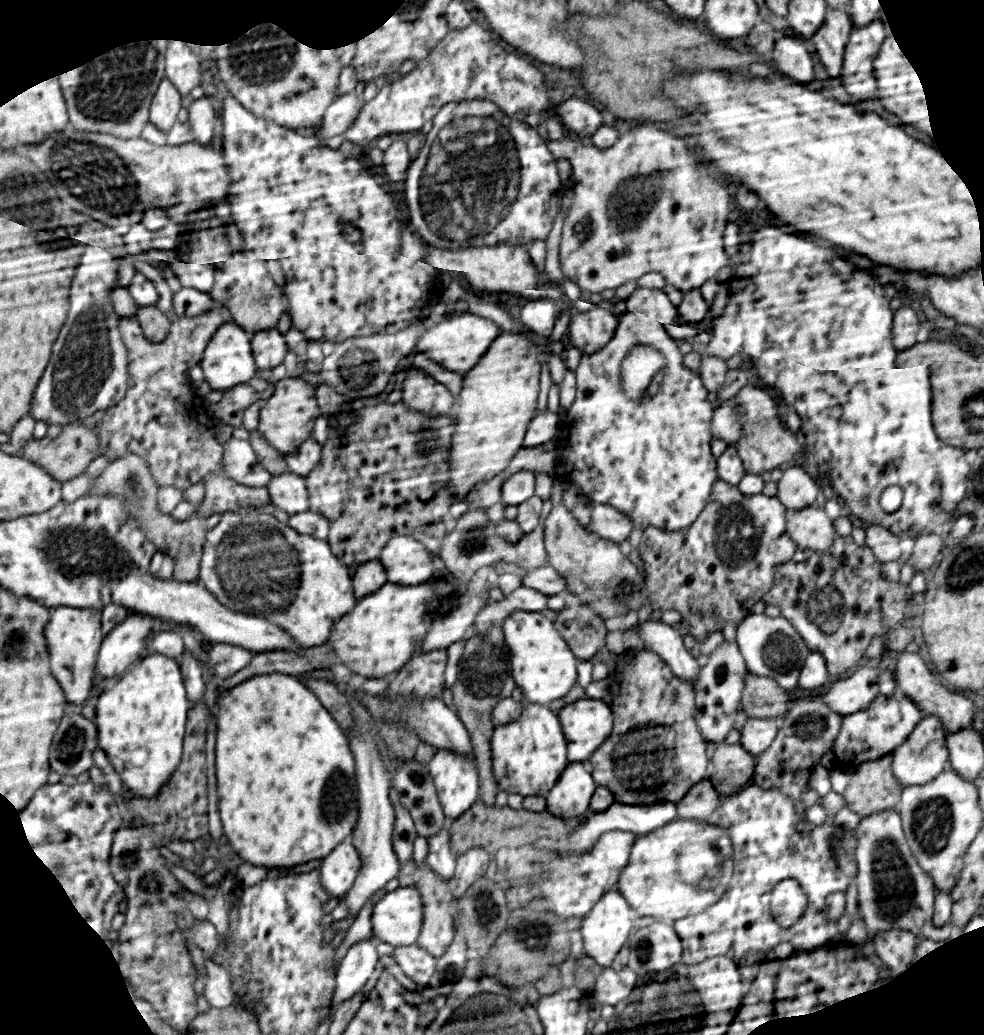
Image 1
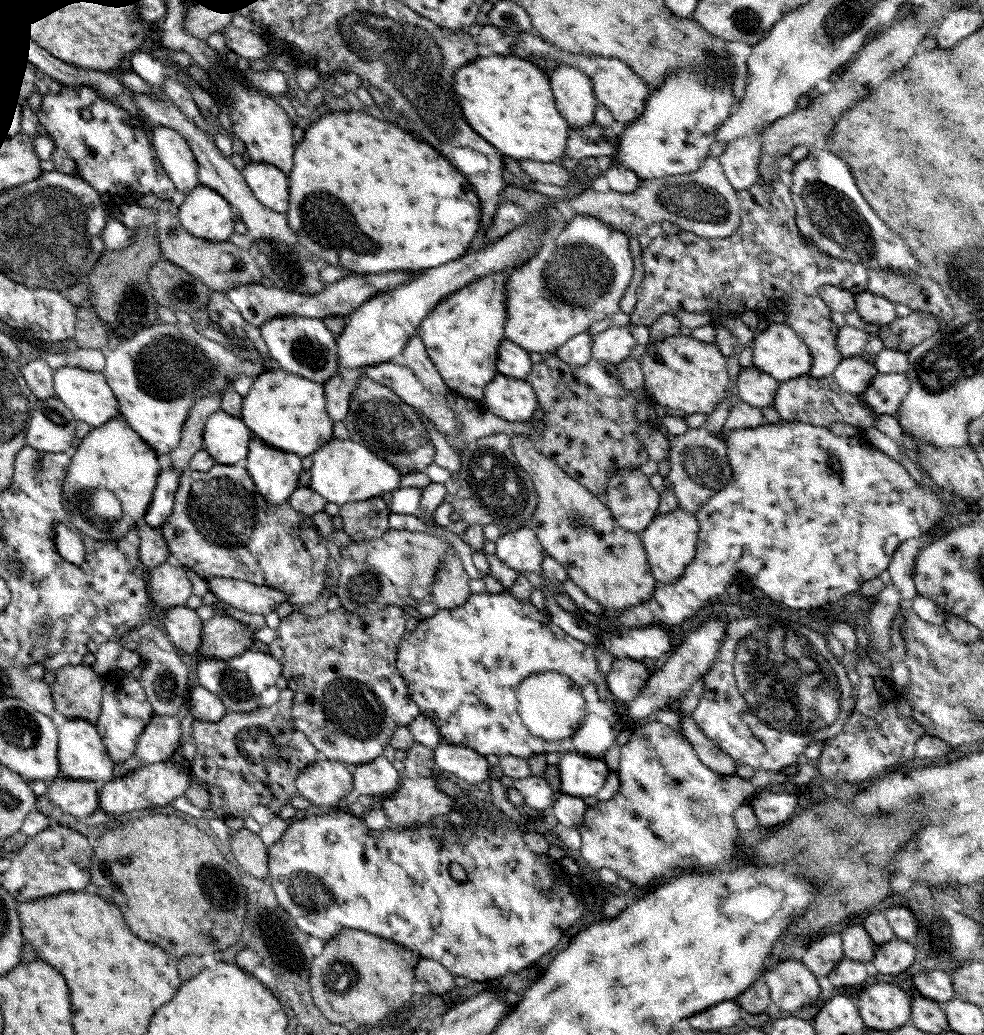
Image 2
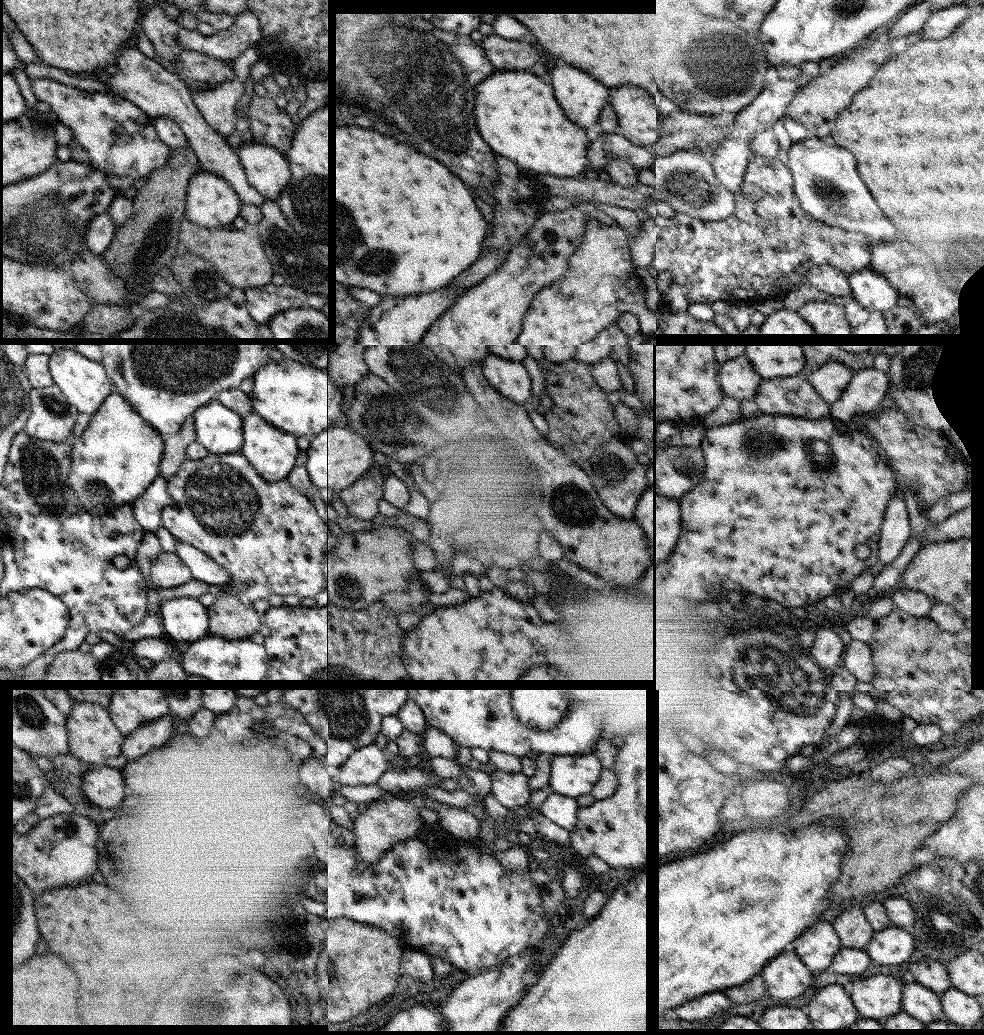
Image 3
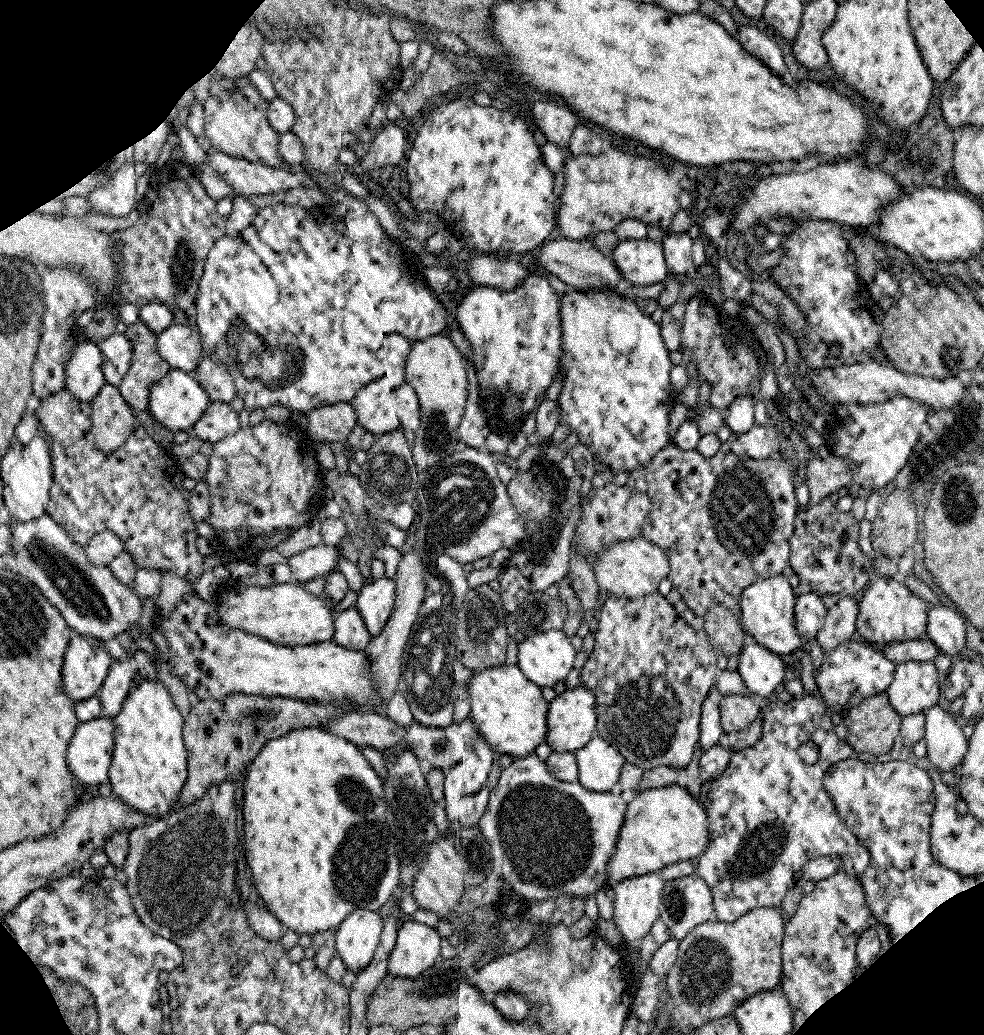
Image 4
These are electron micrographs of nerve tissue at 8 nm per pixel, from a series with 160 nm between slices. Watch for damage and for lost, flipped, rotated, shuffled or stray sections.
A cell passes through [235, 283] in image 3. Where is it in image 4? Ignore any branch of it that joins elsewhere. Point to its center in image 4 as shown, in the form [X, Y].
[438, 886]

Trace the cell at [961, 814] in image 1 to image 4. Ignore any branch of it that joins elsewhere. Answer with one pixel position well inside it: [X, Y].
[946, 742]

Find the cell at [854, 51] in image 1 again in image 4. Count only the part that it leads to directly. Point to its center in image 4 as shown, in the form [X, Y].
[817, 16]

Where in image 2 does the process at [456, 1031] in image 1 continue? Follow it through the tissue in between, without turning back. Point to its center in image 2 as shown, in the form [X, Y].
[47, 235]

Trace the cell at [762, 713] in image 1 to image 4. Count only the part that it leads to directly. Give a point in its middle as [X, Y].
[726, 631]

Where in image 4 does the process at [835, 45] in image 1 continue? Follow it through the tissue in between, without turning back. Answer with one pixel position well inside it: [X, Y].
[782, 10]

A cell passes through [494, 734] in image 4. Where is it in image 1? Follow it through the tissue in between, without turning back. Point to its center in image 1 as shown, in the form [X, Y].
[528, 754]

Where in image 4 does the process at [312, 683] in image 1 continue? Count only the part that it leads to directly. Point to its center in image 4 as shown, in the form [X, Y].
[468, 809]

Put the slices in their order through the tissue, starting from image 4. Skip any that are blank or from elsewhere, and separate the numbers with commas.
4, 3, 2, 1

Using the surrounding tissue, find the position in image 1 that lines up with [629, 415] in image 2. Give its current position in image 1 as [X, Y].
[352, 452]

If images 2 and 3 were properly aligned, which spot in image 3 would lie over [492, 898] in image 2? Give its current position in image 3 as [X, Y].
[482, 894]

